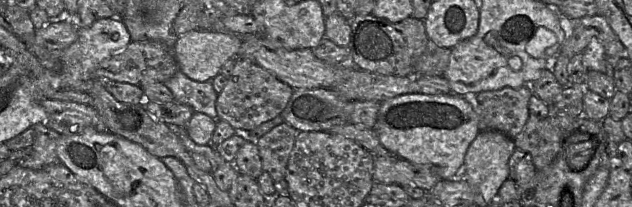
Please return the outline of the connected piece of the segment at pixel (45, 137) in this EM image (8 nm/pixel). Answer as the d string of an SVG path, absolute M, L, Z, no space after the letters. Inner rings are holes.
M36 124L32 127L36 131L36 139L32 145L33 154L30 157L25 157L24 161L18 161L17 164L38 170L60 163L56 148L61 134L50 129L46 124Z

